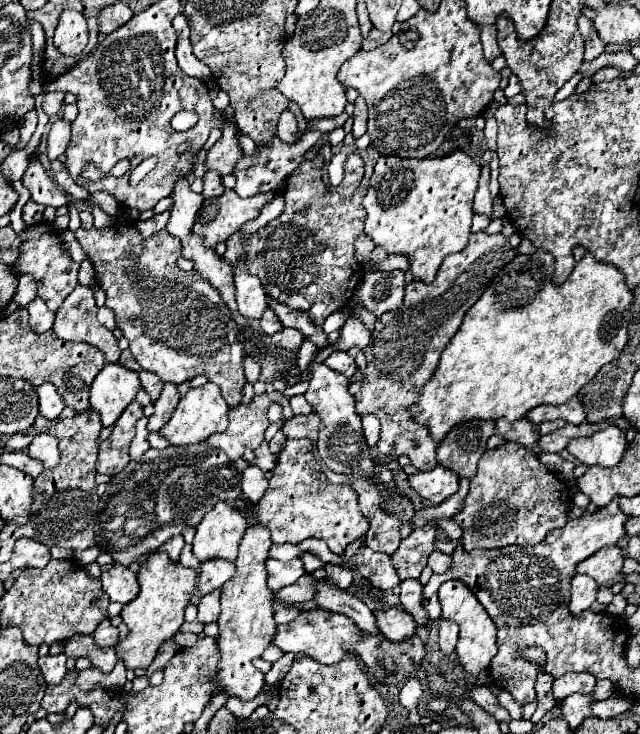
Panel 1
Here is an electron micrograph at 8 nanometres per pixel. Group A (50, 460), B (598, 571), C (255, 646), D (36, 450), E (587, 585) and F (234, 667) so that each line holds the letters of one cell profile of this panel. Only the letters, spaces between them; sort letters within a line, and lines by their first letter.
A D
B
C F
E

